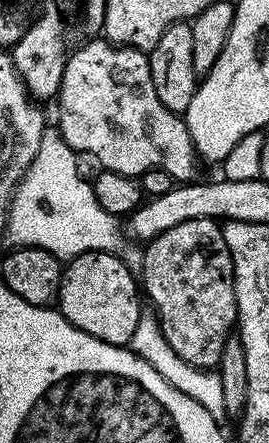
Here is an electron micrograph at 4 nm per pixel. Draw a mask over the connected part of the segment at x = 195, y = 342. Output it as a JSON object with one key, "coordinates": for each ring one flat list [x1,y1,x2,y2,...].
{"coordinates":[[194,219,193,221,181,221,181,225,173,225,173,229,165,229,165,233,161,233,157,238,152,239,150,243,142,248,143,253,143,270,141,272,141,287,151,298,151,303,155,306,153,311,154,318,159,320,159,328,165,337,165,341,169,345,169,349,173,349,173,353,177,353,177,357,181,357,181,361,185,361,194,367,202,367,204,369,218,368,221,361,223,343,226,342,229,335,236,330,237,316,239,310,235,304,235,266,231,260,229,249,225,245,225,237,223,236,222,226,214,219]]}

